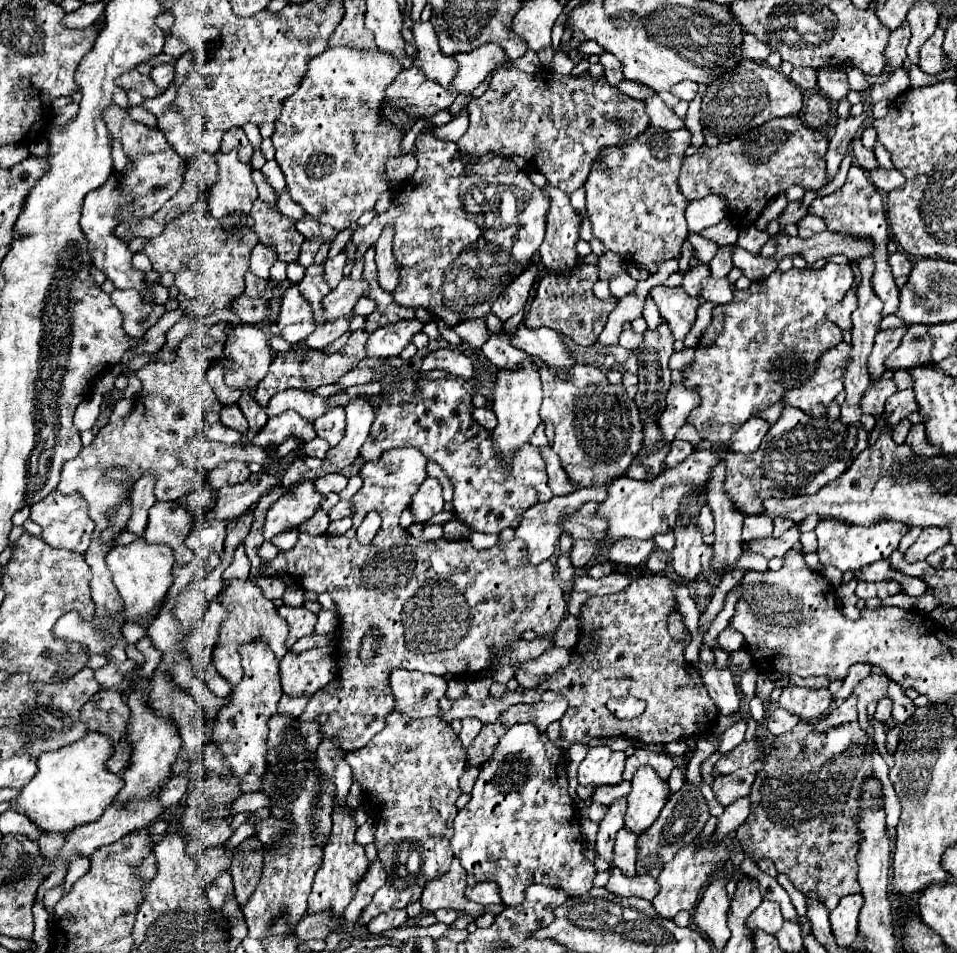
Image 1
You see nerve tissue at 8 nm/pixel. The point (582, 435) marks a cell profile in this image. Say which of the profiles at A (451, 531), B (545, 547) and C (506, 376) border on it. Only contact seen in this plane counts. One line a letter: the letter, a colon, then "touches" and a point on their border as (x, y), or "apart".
A: apart
B: touches (593, 485)
C: touches (541, 388)

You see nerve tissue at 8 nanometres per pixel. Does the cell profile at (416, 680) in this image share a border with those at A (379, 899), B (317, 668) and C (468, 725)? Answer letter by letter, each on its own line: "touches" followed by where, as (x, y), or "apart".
A: touches (426, 717)
B: apart
C: apart

